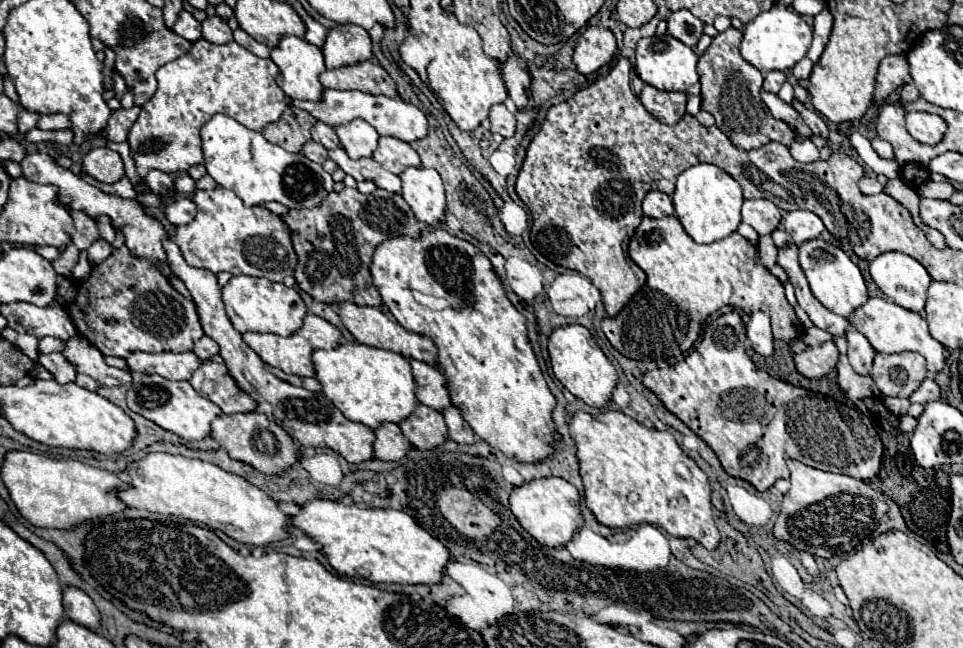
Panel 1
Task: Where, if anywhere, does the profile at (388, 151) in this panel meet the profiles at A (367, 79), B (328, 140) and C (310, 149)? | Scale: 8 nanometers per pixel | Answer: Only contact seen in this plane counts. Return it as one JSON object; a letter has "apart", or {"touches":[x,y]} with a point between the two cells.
{"A":"apart","B":"apart","C":"apart"}

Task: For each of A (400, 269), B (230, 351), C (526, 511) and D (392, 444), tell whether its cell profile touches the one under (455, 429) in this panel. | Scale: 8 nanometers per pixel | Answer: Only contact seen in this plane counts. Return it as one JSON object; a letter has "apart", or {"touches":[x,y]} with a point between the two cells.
{"A":{"touches":[465,420]},"B":"apart","C":"apart","D":"apart"}

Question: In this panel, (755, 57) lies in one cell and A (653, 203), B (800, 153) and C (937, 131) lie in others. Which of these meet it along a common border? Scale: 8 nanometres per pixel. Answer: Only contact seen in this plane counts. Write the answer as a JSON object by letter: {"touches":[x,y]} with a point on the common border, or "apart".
{"A":"apart","B":"apart","C":"apart"}

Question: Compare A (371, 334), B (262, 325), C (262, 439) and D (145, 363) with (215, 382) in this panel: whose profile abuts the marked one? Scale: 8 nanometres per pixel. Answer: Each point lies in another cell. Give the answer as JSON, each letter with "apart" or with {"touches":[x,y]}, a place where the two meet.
{"A":"apart","B":"apart","C":{"touches":[237,412]},"D":{"touches":[195,370]}}

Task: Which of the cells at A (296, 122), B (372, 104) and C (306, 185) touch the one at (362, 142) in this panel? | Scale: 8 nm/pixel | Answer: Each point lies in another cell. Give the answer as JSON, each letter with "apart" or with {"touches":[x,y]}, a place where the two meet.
{"A":"apart","B":{"touches":[363,120]},"C":"apart"}

